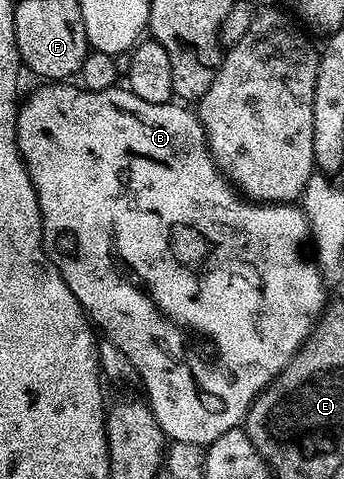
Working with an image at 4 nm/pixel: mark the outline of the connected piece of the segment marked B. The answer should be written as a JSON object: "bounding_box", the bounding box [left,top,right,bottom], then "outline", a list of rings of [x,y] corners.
{"bounding_box":[17,81,327,444],"outline":[[[45,81],[40,85],[42,87],[35,88],[26,99],[24,96],[23,102],[17,108],[17,148],[21,154],[22,161],[25,162],[25,167],[29,170],[31,181],[35,185],[35,193],[39,201],[41,220],[43,221],[43,229],[45,230],[45,250],[49,252],[49,259],[57,266],[57,272],[61,274],[63,281],[71,289],[71,293],[75,293],[79,305],[95,324],[96,330],[104,338],[109,339],[117,345],[127,355],[128,360],[131,361],[131,365],[138,371],[140,386],[145,386],[146,396],[144,395],[144,398],[147,400],[151,410],[153,410],[155,421],[159,421],[159,425],[166,436],[175,443],[211,444],[223,433],[227,433],[233,427],[241,427],[244,424],[245,414],[249,412],[249,407],[257,399],[257,394],[265,390],[273,382],[273,378],[293,360],[293,355],[305,344],[305,340],[309,338],[310,331],[313,330],[314,323],[321,318],[321,312],[327,306],[325,283],[321,280],[320,273],[317,272],[319,270],[318,264],[311,261],[311,259],[309,263],[308,257],[301,252],[304,247],[307,247],[311,239],[309,222],[307,221],[305,212],[301,210],[300,206],[293,203],[259,203],[242,195],[222,175],[217,164],[213,162],[213,157],[209,153],[209,144],[205,142],[205,131],[201,128],[201,122],[198,121],[196,114],[190,108],[188,111],[185,108],[188,106],[182,105],[180,102],[152,103],[151,101],[143,101],[143,97],[135,97],[133,91],[121,85],[108,87],[102,91],[86,91],[69,81]]]}

